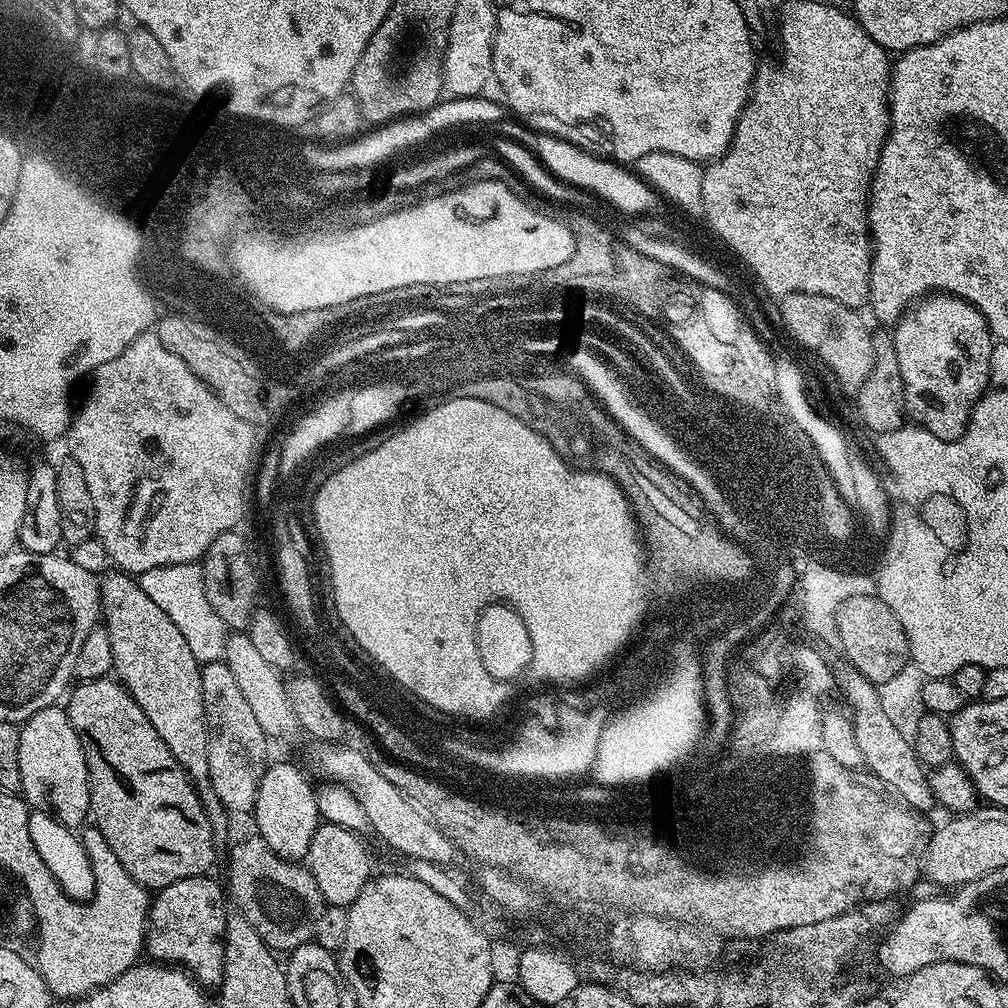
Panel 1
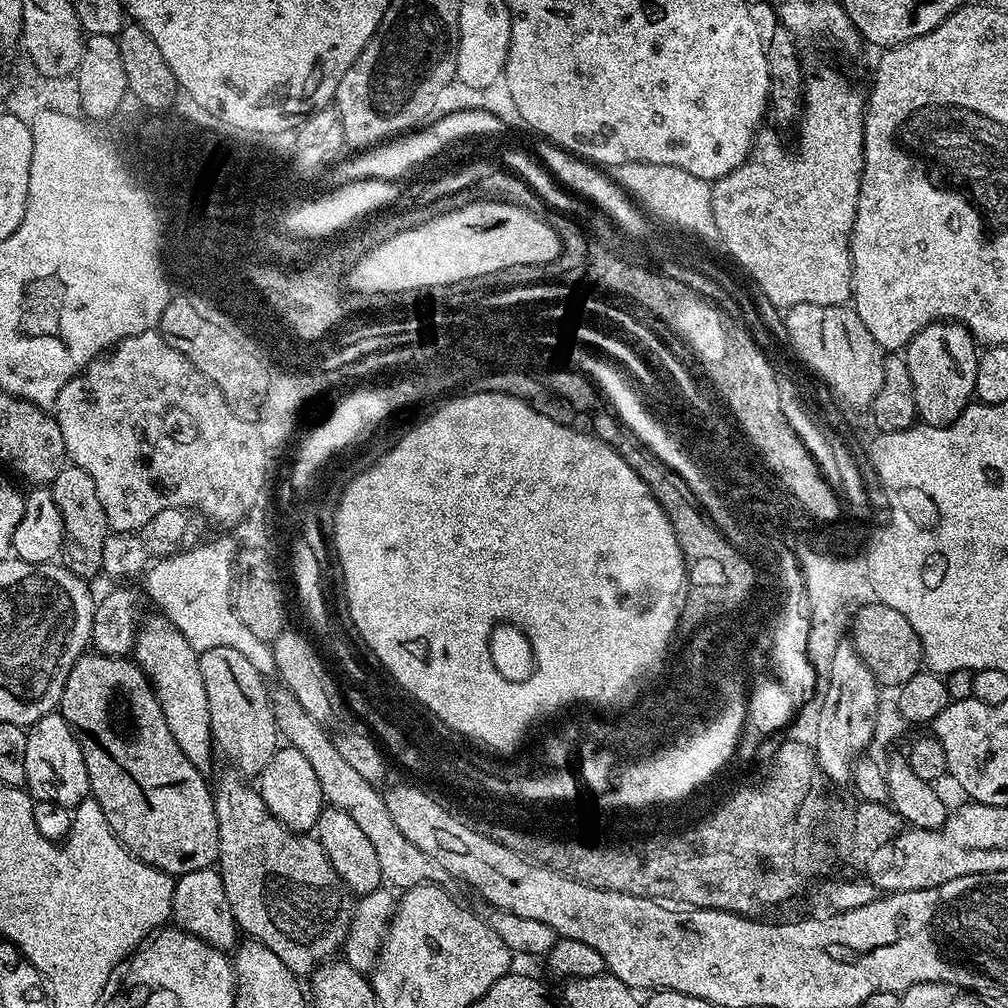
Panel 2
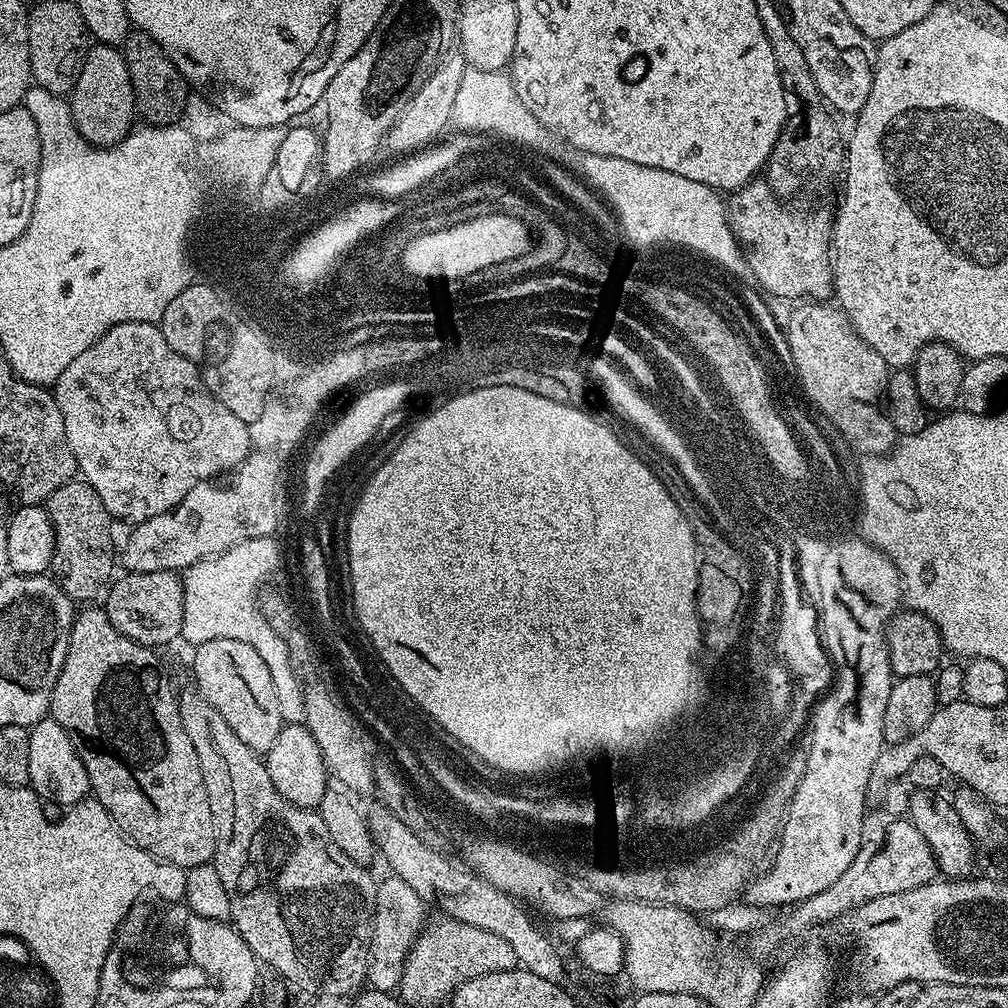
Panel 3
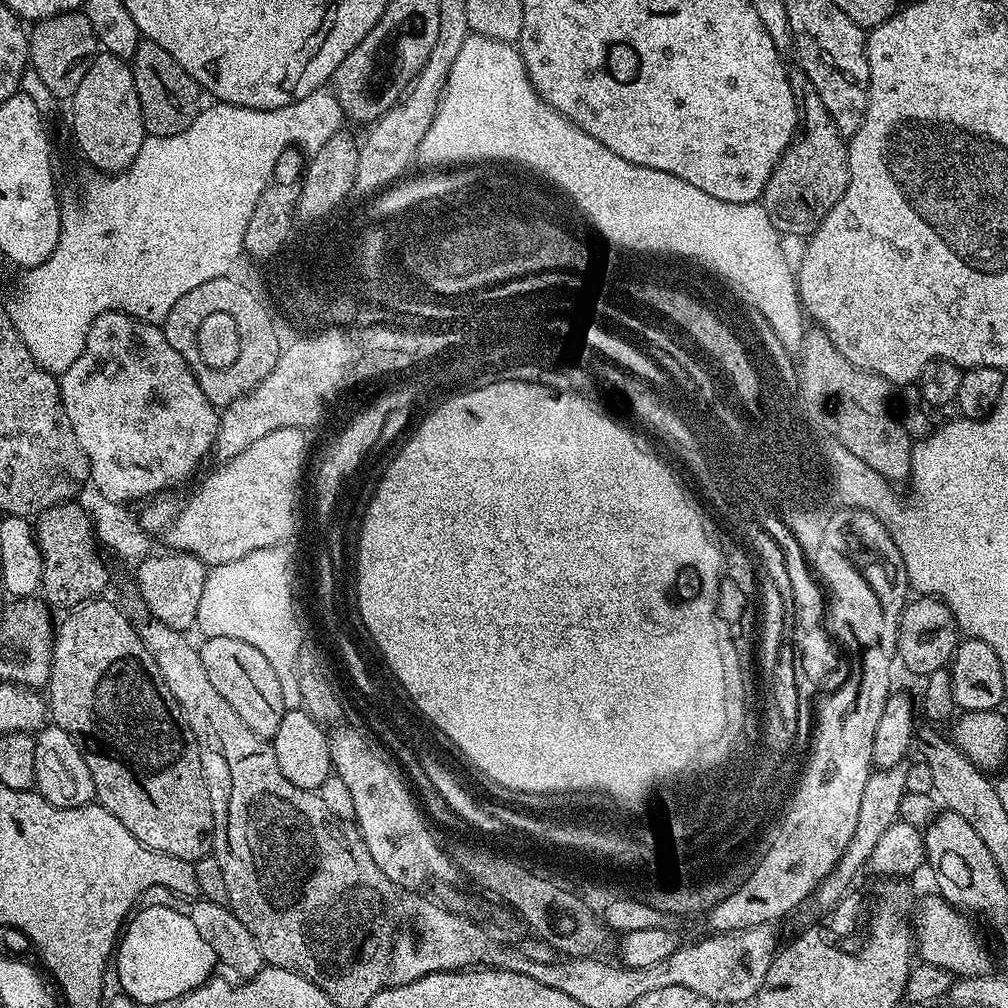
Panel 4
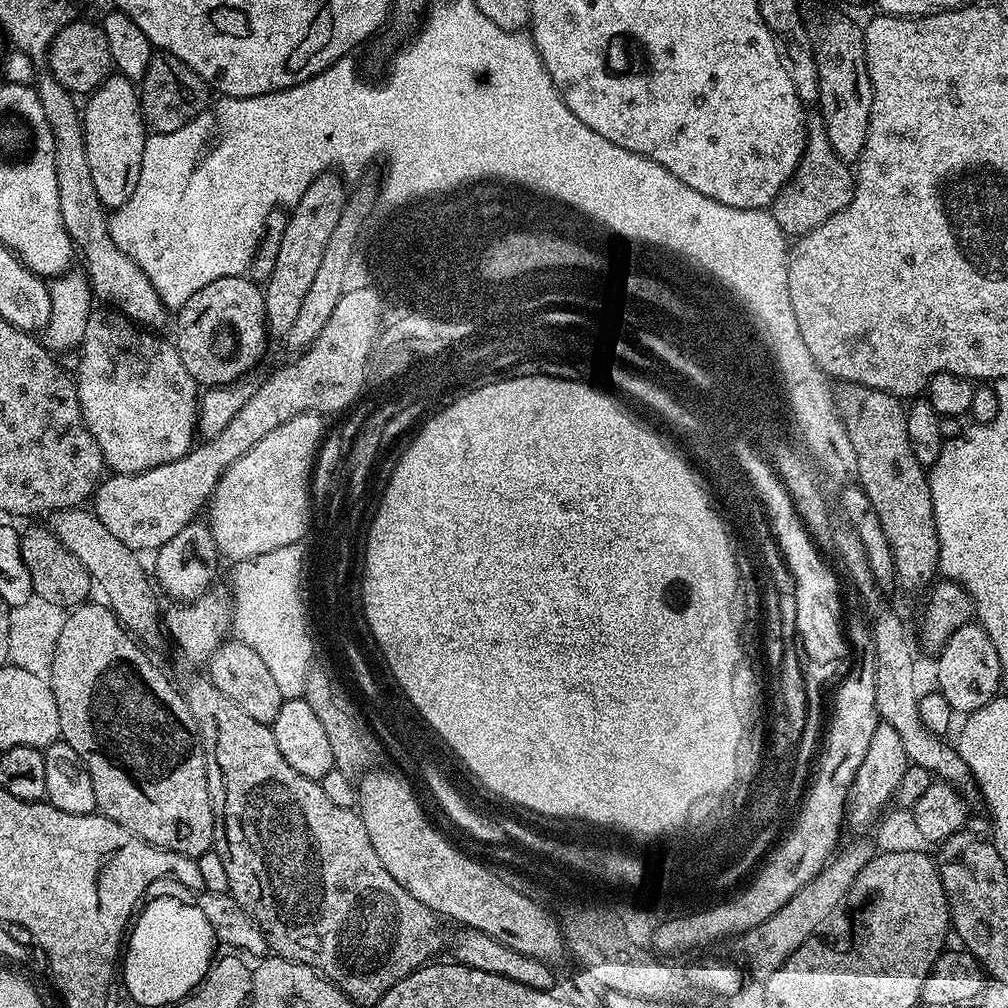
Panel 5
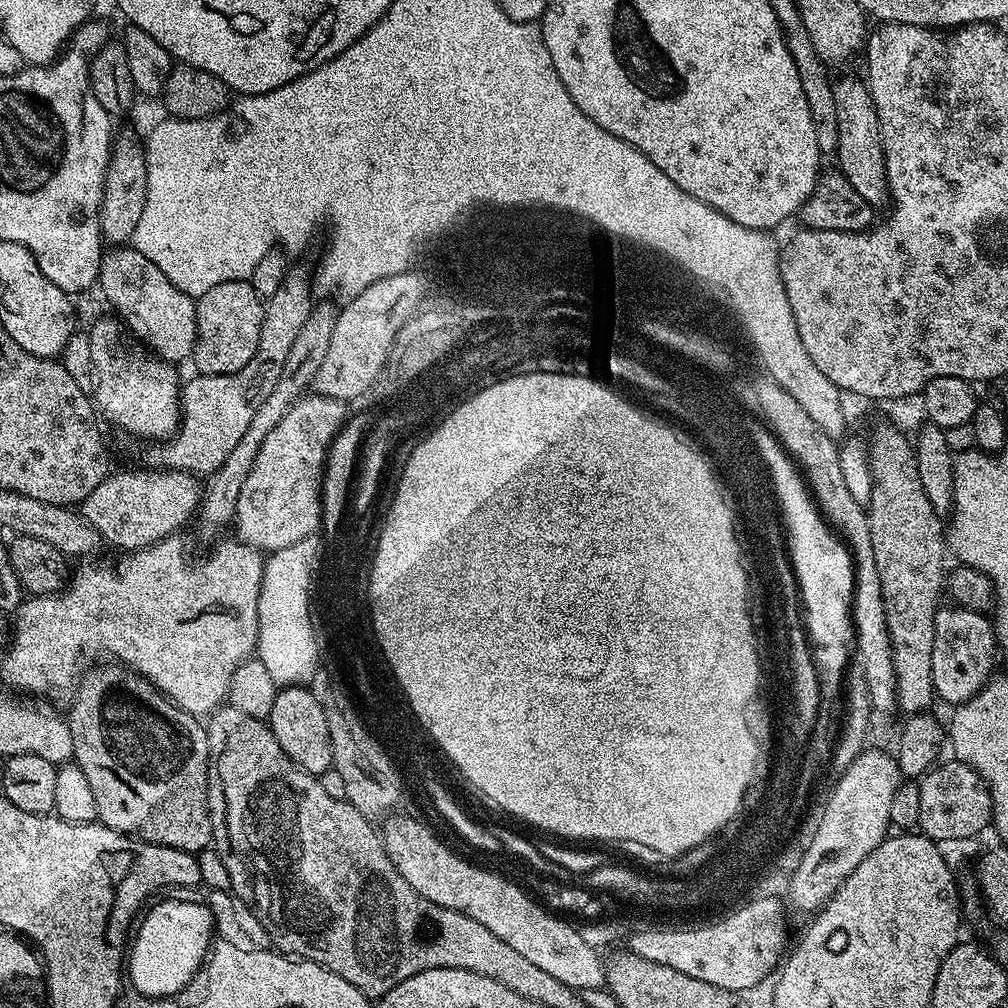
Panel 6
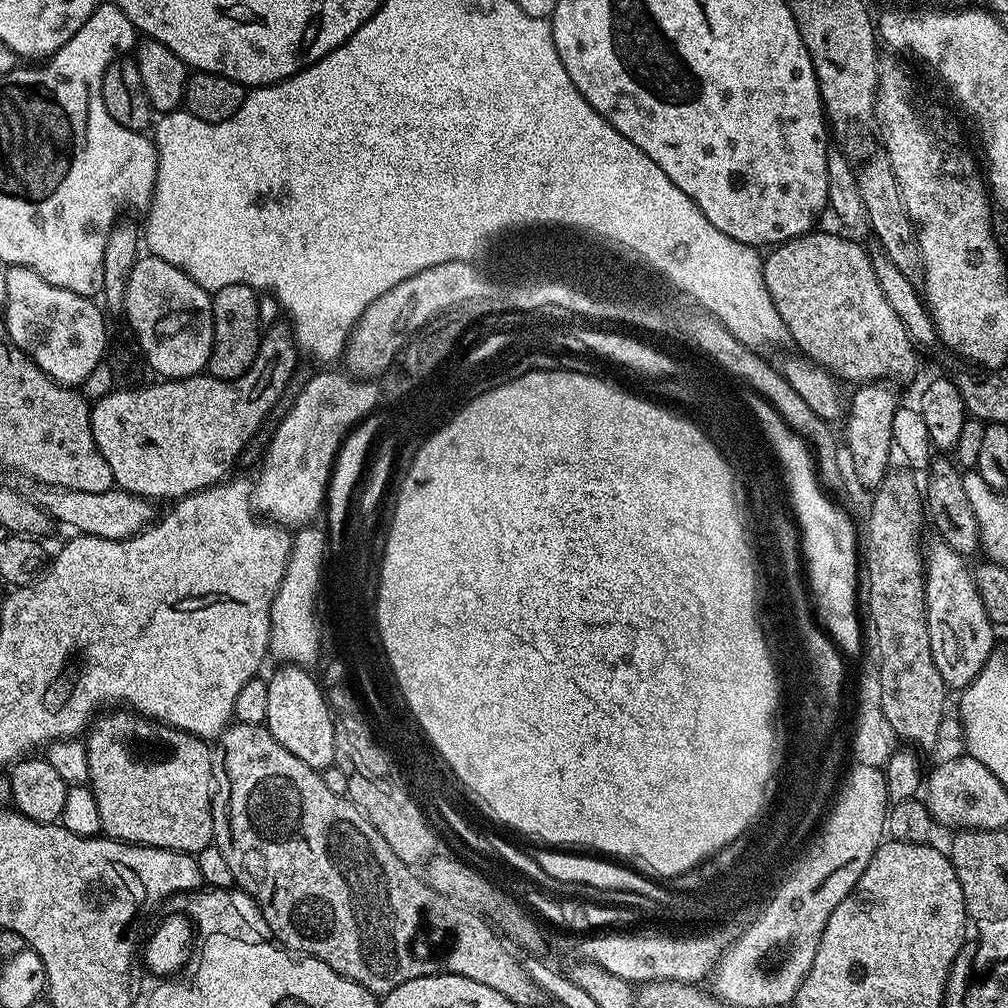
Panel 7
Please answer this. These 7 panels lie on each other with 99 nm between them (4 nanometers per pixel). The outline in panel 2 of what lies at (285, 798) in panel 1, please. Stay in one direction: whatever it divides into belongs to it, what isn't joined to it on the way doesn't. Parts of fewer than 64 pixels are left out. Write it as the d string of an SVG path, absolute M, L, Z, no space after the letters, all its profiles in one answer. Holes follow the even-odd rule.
M291 746L277 747L270 762L259 774L258 791L270 814L274 814L274 818L281 820L294 832L311 833L316 827L321 810L326 807L322 786L318 786L318 777L310 766L310 758L306 758L302 750Z

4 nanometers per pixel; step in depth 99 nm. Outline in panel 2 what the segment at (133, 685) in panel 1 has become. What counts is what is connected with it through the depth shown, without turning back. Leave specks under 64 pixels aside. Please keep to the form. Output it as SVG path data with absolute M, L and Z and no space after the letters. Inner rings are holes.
M162 614L155 615L148 618L146 616L142 627L137 629L132 649L133 657L152 683L162 706L163 716L170 726L170 734L174 736L179 749L194 763L196 769L209 771L214 741L199 653L168 619Z

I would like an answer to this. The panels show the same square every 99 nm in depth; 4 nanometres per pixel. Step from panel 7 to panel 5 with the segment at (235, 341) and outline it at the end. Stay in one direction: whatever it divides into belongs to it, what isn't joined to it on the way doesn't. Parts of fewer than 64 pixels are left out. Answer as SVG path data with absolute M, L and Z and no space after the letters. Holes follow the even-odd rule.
M227 276L212 283L212 287L192 297L193 302L184 308L184 315L174 324L176 336L174 343L182 358L182 366L190 370L190 374L200 386L219 386L231 384L239 380L246 371L252 369L260 351L264 348L266 337L266 321L264 319L264 294L256 280L243 276ZM200 320L204 320L204 328L200 331ZM218 326L230 326L236 331L236 348L234 357L228 345L218 344L214 338L214 330Z

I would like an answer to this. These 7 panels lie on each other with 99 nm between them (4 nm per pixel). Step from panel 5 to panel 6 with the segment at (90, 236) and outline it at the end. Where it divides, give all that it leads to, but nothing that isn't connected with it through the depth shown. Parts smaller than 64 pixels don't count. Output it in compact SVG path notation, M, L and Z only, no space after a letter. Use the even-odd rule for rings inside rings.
M116 246L100 258L98 289L108 299L113 313L129 332L162 360L187 361L196 341L196 304L186 296L146 254L128 246Z

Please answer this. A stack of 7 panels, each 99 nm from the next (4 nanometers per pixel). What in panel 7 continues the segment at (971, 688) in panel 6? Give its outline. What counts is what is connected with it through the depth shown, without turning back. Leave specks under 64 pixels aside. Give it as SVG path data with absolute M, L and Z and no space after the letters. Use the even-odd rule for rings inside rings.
M939 538L927 541L923 549L924 589L926 590L926 618L930 630L930 650L934 654L934 666L942 674L945 689L969 688L978 678L982 666L997 647L997 629L986 614L986 606L976 589L972 568L965 557L959 556L946 542Z

